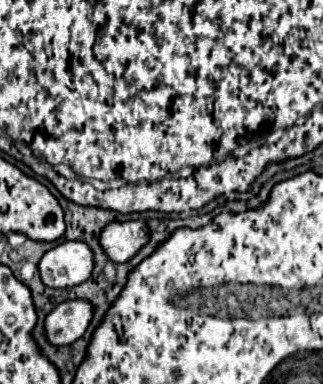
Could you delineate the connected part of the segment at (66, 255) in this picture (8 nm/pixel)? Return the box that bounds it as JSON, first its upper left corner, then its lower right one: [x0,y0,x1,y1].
[40,241,94,287]

